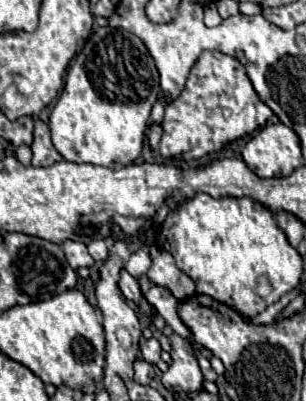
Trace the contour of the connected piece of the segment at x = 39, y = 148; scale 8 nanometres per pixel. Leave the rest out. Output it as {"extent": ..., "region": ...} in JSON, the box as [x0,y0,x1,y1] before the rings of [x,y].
{"extent":[32,120,62,166],"region":[[[36,120],[34,126],[34,142],[32,142],[32,164],[34,166],[52,166],[54,162],[62,160],[62,154],[54,148],[50,140],[50,128],[46,122]]]}

